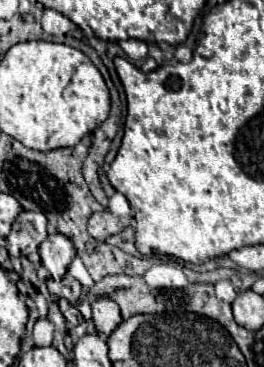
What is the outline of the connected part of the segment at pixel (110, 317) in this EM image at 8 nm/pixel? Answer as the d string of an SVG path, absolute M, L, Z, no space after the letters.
M108 298L94 300L94 304L92 304L92 320L96 324L96 330L100 334L108 336L122 322L118 304L112 302L112 300L108 300Z

